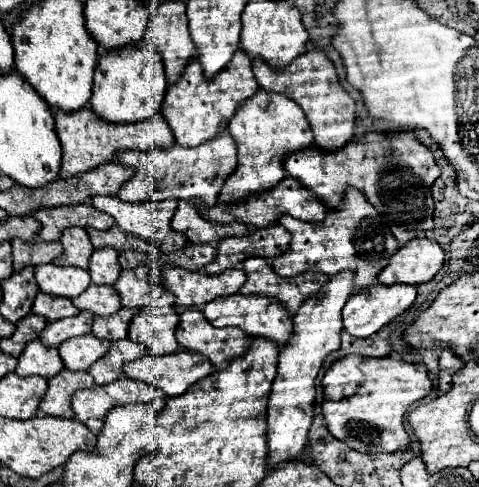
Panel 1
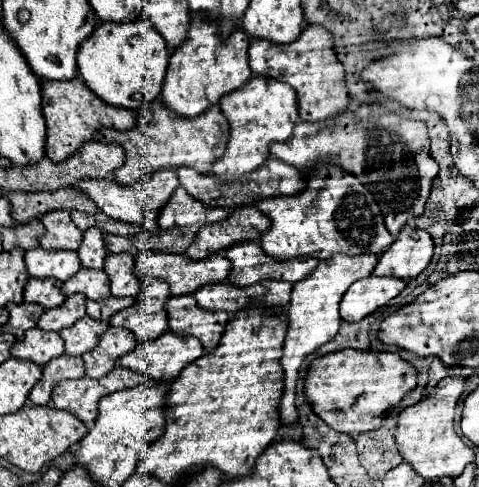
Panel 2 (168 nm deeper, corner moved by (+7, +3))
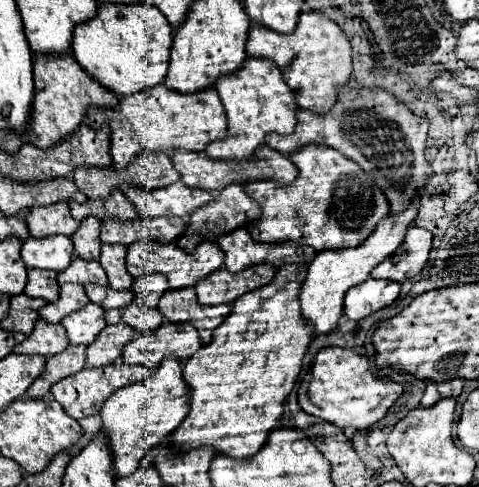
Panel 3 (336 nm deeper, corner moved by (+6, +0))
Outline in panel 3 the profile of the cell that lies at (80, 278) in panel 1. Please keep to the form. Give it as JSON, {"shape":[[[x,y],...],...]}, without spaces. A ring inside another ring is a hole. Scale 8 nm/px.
{"shape":[[[52,235],[46,239],[30,237],[24,241],[20,255],[30,269],[52,269],[60,273],[70,265],[74,245],[66,235]]]}

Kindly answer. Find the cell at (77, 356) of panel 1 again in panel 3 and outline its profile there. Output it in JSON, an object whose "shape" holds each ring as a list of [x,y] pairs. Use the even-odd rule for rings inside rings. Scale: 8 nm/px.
{"shape":[[[88,303],[84,309],[62,319],[62,327],[66,329],[68,341],[72,345],[90,345],[106,327],[104,309],[94,303]]]}

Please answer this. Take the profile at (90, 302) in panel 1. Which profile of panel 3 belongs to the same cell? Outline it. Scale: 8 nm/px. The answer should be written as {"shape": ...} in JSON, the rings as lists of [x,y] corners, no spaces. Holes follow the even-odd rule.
{"shape":[[[74,257],[70,267],[62,273],[58,273],[58,283],[94,283],[94,285],[108,285],[106,273],[98,261],[84,261],[80,257]]]}

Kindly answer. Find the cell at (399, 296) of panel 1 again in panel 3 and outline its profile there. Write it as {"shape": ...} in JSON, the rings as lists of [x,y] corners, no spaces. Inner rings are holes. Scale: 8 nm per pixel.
{"shape":[[[366,279],[364,283],[350,287],[344,299],[344,313],[348,319],[360,321],[374,311],[388,307],[400,295],[400,283]]]}

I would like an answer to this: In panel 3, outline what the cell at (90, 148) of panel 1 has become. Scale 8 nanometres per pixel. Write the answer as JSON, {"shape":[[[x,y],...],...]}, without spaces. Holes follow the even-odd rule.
{"shape":[[[68,53],[66,57],[34,57],[34,105],[30,131],[26,131],[26,141],[40,149],[50,149],[70,137],[84,121],[90,107],[96,109],[116,109],[118,97],[104,89],[100,83],[90,79],[82,67]]]}

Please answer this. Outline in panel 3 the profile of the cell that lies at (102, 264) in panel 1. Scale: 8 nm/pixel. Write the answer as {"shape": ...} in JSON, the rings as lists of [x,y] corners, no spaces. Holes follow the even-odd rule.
{"shape":[[[88,217],[86,221],[80,223],[78,231],[72,237],[74,251],[80,259],[86,261],[98,261],[100,259],[100,221],[96,217]]]}

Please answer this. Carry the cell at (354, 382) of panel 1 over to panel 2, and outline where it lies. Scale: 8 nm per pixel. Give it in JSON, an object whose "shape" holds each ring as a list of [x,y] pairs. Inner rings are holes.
{"shape":[[[339,350],[311,362],[305,376],[305,396],[313,412],[333,430],[357,436],[379,428],[393,406],[417,384],[415,368],[389,352]]]}

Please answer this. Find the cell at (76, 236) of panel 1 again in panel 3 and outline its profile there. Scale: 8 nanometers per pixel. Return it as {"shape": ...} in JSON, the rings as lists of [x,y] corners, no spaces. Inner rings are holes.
{"shape":[[[54,203],[46,207],[34,207],[30,209],[26,217],[30,235],[36,239],[50,237],[50,235],[66,235],[72,237],[80,223],[72,219],[68,203]]]}

